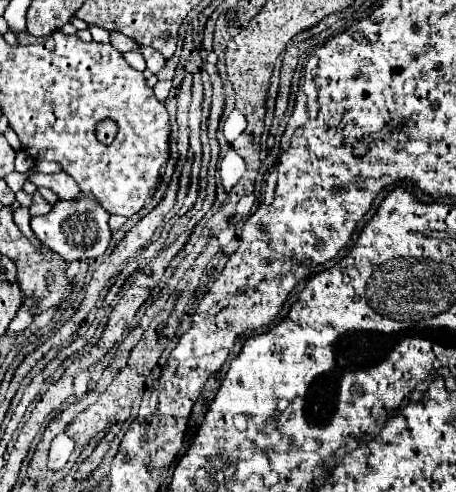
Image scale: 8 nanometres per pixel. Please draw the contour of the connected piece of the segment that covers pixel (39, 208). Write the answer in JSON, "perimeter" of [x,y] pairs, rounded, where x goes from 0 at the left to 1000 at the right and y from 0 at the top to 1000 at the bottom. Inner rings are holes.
{"perimeter":[[[79,388],[72,396],[72,413],[70,425],[66,425],[66,437],[75,441],[75,437],[96,437],[96,433],[105,433],[114,425],[114,417]]]}

